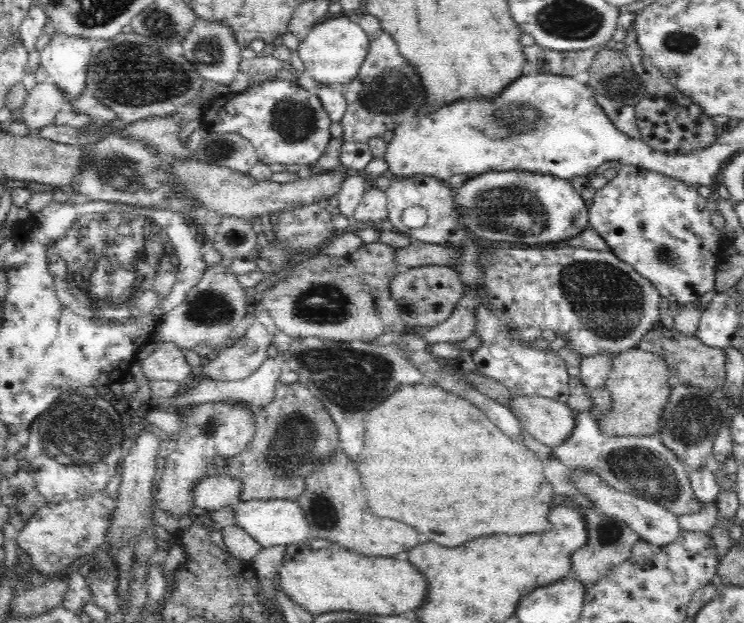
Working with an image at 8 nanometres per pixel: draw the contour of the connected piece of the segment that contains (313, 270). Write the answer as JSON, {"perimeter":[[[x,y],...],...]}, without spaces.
{"perimeter":[[[377,241],[363,243],[356,252],[336,257],[319,253],[304,259],[292,266],[286,278],[262,292],[258,298],[268,312],[275,325],[288,336],[308,338],[314,336],[332,340],[363,340],[367,343],[389,332],[394,324],[401,319],[401,308],[392,298],[388,282],[394,279],[402,270],[394,258],[396,249],[393,246]]]}

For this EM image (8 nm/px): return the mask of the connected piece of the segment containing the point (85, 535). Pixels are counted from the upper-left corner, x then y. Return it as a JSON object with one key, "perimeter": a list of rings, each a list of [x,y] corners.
{"perimeter":[[[104,490],[78,500],[64,500],[51,507],[42,506],[18,530],[15,536],[17,547],[22,548],[30,556],[33,570],[50,576],[56,572],[66,573],[73,569],[74,560],[91,554],[104,544],[114,508],[115,500]]]}

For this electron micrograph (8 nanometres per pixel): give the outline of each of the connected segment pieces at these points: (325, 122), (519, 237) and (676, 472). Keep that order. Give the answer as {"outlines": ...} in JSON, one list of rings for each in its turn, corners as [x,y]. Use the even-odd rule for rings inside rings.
{"outlines":[[[[268,78],[260,85],[248,86],[241,92],[232,92],[208,99],[202,106],[203,113],[199,118],[208,133],[221,132],[224,134],[237,132],[242,138],[248,140],[254,149],[259,162],[264,164],[299,164],[317,167],[318,160],[326,151],[332,140],[330,134],[329,114],[324,110],[317,93],[314,90],[307,90],[298,85],[297,81],[289,79]]],[[[486,172],[468,179],[454,195],[458,207],[458,223],[472,234],[492,242],[512,242],[512,244],[542,244],[569,239],[588,228],[588,208],[586,201],[574,189],[571,182],[553,175],[534,172]]],[[[578,411],[576,426],[559,445],[553,446],[552,452],[566,466],[582,467],[594,471],[608,486],[634,496],[657,502],[668,511],[680,516],[684,513],[695,513],[706,502],[699,502],[691,487],[689,470],[686,464],[664,446],[658,434],[634,436],[608,436],[590,411]]]]}

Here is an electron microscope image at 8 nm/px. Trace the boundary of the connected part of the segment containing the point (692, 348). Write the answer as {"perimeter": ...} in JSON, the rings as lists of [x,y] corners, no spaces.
{"perimeter":[[[658,323],[644,334],[637,348],[663,358],[668,365],[672,379],[680,384],[706,389],[710,392],[724,388],[727,379],[726,353],[724,349],[704,344],[695,335],[682,334],[678,329],[666,329]]]}

